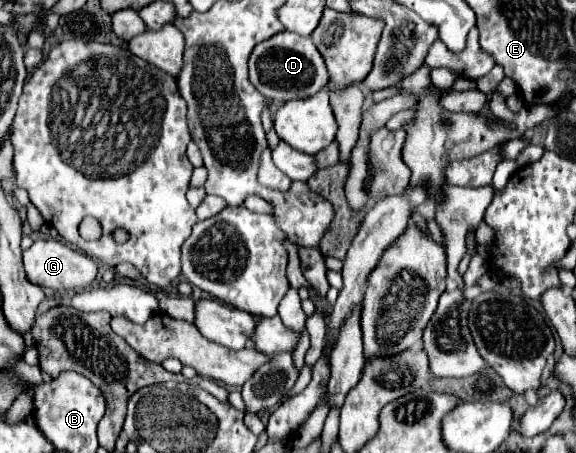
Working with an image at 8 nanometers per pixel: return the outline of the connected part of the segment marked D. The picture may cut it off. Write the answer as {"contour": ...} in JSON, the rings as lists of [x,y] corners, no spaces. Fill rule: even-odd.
{"contour":[[[284,30],[254,46],[250,56],[250,82],[266,98],[286,102],[292,98],[312,96],[314,92],[322,90],[328,82],[328,72],[320,52],[316,50],[310,38]]]}

